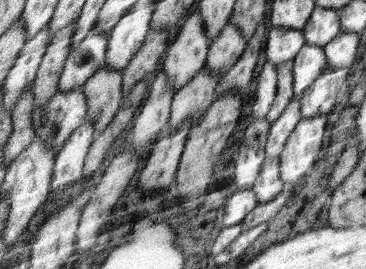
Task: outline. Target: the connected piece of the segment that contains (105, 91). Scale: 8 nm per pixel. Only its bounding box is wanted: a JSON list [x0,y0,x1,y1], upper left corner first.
[81,64,122,139]

